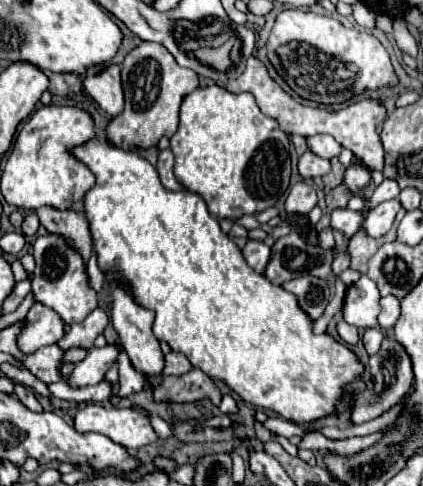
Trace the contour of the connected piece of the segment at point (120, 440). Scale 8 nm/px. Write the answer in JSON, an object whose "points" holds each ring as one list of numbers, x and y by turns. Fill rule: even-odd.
{"points":[[85,404,85,408,81,408,75,416,75,430,103,434,103,436,111,438,113,442,127,446,127,448,141,448,141,446,147,446,157,440,157,434,151,426,149,416,137,414,131,408,105,408,101,404]]}

